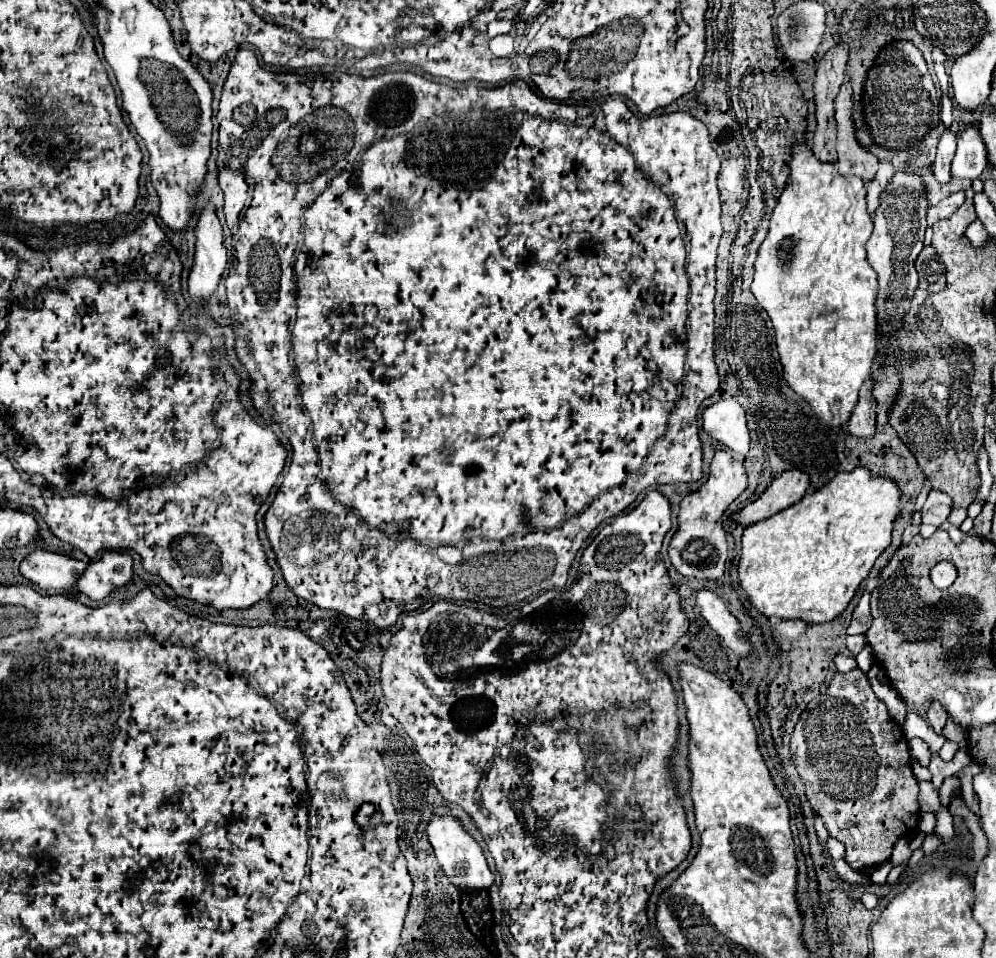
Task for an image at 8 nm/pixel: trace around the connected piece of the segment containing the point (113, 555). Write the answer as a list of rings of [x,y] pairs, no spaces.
[[[109,552],[103,554],[101,560],[89,564],[83,578],[77,582],[77,590],[91,600],[105,600],[115,590],[131,584],[133,578],[133,558],[125,552]]]

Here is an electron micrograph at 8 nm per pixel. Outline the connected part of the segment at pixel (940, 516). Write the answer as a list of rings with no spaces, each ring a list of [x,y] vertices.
[[[931,490],[923,508],[921,508],[921,518],[925,524],[933,524],[933,526],[941,526],[951,510],[951,498],[945,492],[939,490]]]

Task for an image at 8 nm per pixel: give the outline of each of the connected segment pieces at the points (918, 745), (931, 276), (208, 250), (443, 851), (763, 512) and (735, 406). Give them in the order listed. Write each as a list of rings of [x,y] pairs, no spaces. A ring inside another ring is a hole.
[[[909,740],[909,746],[911,746],[911,756],[915,756],[921,766],[927,766],[929,764],[929,748],[927,748],[927,744],[923,740]]]
[[[931,246],[921,250],[915,266],[919,272],[919,288],[927,292],[941,292],[941,288],[945,288],[945,266]]]
[[[205,206],[195,234],[195,264],[189,274],[189,294],[197,300],[209,300],[211,294],[215,294],[227,266],[223,230],[213,206]]]
[[[433,816],[429,826],[427,826],[427,836],[429,836],[429,842],[435,850],[435,856],[441,864],[443,872],[447,874],[449,882],[459,886],[461,892],[479,892],[479,890],[487,890],[493,886],[495,878],[493,878],[487,862],[485,862],[483,850],[463,830],[463,826],[453,816]]]
[[[867,468],[839,472],[829,484],[803,498],[807,486],[805,474],[787,470],[755,502],[731,514],[731,520],[745,528],[737,574],[739,586],[763,616],[823,624],[847,608],[875,560],[891,544],[899,490],[895,482],[873,476]]]
[[[735,398],[719,400],[705,408],[703,430],[727,446],[733,454],[749,452],[749,430],[745,420],[745,410]]]

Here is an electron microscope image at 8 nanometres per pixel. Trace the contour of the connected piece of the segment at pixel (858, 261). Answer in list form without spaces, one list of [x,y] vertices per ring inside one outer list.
[[[807,144],[793,146],[793,160],[789,168],[789,182],[771,214],[769,234],[755,260],[751,292],[773,322],[777,352],[787,386],[807,400],[819,420],[823,420],[833,432],[839,432],[857,404],[857,394],[863,382],[871,376],[871,366],[877,354],[877,324],[873,306],[877,294],[877,274],[867,264],[865,256],[865,244],[873,232],[873,220],[867,214],[863,182],[859,178],[843,178],[837,172],[837,164],[819,162]]]

